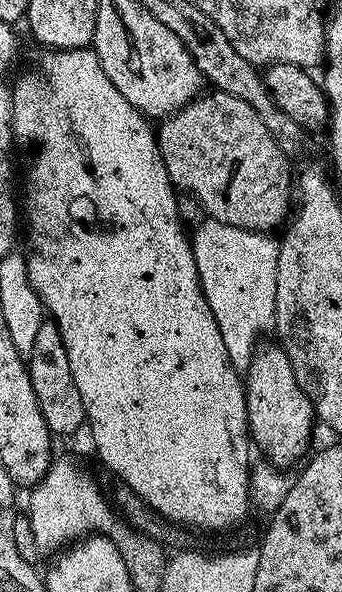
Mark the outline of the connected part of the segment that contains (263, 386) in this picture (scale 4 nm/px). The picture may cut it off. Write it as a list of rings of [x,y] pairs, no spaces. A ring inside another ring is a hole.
[[[260,345],[245,371],[245,393],[249,438],[268,463],[291,462],[303,449],[308,449],[317,419],[306,390],[295,376],[291,354],[287,355],[279,346]]]

